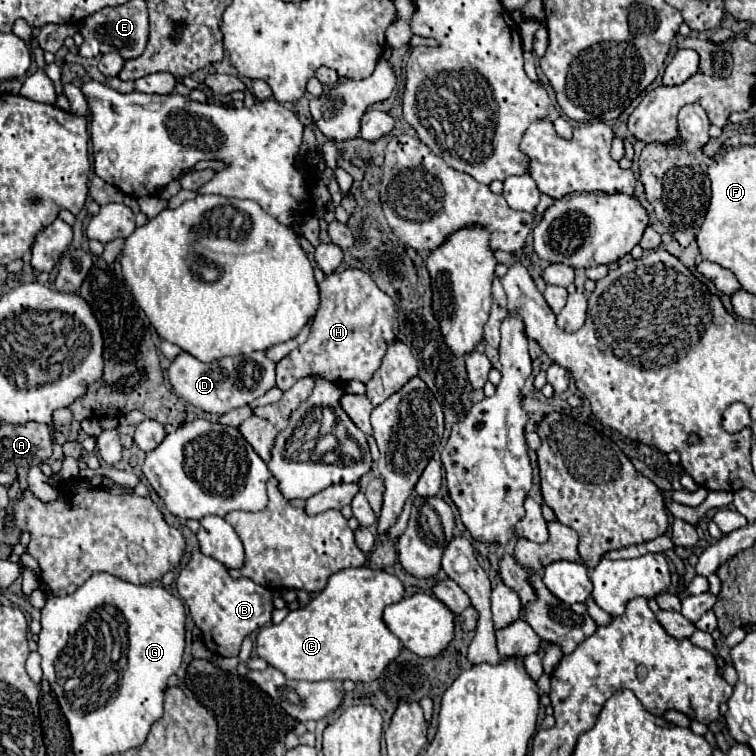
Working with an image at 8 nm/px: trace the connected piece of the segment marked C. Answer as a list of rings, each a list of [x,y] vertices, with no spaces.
[[[367,566],[339,570],[303,608],[289,610],[281,624],[267,624],[255,640],[255,654],[289,680],[353,680],[371,682],[401,650],[397,636],[383,622],[383,610],[405,596],[401,580]]]

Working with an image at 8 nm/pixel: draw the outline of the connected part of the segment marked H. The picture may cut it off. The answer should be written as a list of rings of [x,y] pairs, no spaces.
[[[347,268],[343,272],[333,272],[327,274],[323,282],[319,282],[319,294],[321,294],[321,306],[317,314],[313,316],[311,322],[311,332],[305,344],[299,348],[291,350],[281,362],[277,362],[277,388],[289,390],[299,378],[305,378],[309,374],[319,374],[321,378],[329,382],[349,382],[349,380],[359,380],[367,382],[371,374],[379,368],[379,362],[383,358],[383,350],[387,344],[387,338],[395,338],[399,332],[399,322],[397,322],[397,306],[395,302],[377,288],[369,272],[357,270],[357,268]]]

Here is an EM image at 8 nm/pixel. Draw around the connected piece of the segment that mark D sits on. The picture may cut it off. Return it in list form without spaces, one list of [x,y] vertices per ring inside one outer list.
[[[181,352],[169,366],[169,382],[177,396],[201,408],[207,414],[227,414],[233,408],[247,406],[275,386],[275,362],[265,352],[251,352],[247,356],[225,356],[215,362],[199,362],[195,356]]]

